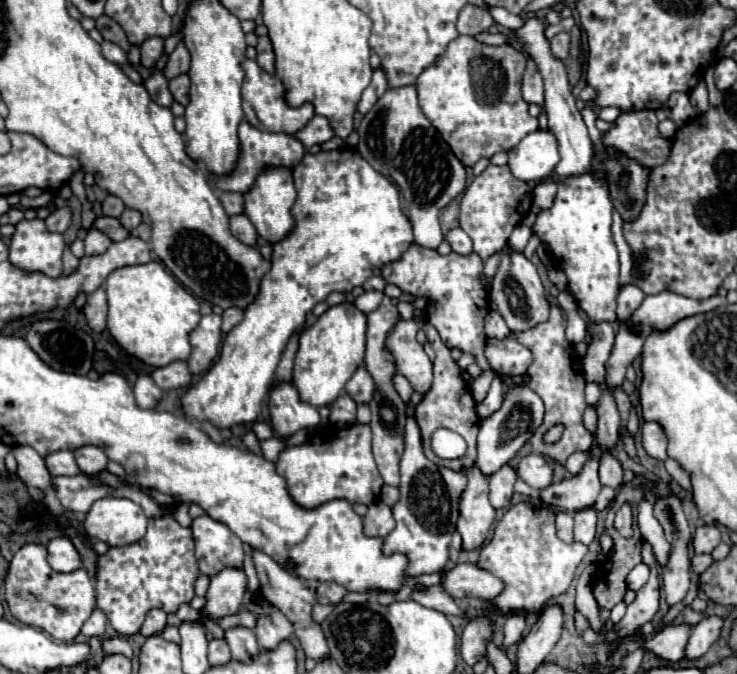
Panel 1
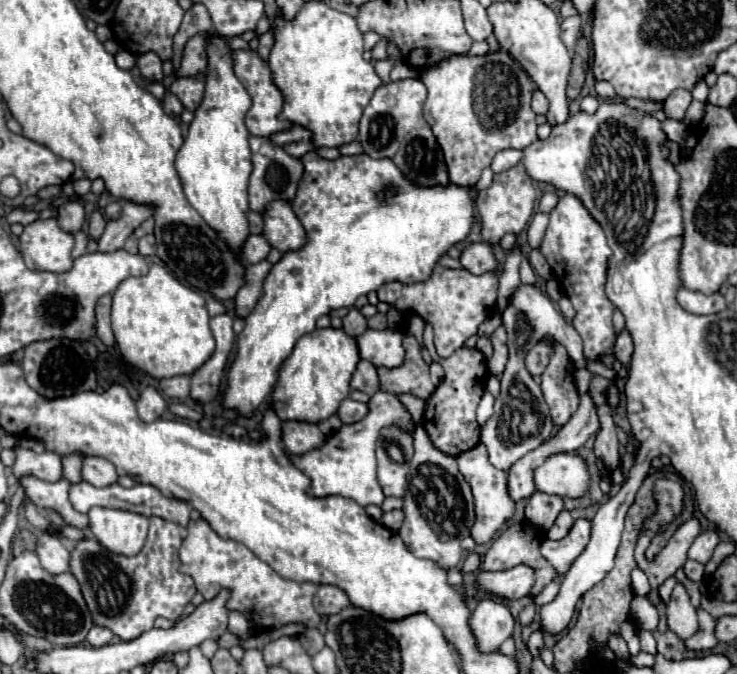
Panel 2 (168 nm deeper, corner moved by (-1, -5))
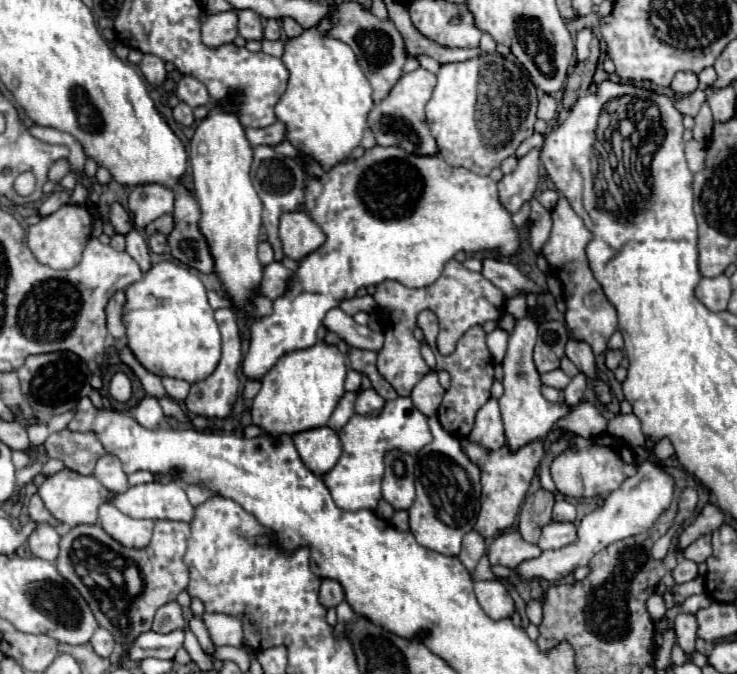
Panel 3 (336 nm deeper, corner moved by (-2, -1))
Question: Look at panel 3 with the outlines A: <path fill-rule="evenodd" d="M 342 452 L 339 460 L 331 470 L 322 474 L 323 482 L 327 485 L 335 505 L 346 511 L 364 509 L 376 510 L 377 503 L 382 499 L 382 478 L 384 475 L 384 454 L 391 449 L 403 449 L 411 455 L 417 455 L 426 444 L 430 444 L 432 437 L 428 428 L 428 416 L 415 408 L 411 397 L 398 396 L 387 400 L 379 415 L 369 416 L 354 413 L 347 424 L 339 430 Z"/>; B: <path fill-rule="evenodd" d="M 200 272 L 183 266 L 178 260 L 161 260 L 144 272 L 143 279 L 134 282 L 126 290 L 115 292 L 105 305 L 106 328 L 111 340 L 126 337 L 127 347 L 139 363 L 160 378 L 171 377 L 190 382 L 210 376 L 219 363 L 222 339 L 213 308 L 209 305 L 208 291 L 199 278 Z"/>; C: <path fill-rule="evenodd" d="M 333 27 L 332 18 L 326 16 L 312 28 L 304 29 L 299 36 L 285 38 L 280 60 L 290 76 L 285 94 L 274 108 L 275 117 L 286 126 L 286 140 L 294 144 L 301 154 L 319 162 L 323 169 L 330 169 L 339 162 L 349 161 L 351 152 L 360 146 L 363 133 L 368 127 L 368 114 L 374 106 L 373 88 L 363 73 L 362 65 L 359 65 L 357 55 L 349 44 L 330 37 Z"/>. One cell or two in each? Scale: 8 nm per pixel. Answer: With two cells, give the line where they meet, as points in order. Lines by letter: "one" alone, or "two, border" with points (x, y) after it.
A: one
B: two, border (124, 290), (125, 299), (121, 307), (120, 320), (126, 336)
C: one

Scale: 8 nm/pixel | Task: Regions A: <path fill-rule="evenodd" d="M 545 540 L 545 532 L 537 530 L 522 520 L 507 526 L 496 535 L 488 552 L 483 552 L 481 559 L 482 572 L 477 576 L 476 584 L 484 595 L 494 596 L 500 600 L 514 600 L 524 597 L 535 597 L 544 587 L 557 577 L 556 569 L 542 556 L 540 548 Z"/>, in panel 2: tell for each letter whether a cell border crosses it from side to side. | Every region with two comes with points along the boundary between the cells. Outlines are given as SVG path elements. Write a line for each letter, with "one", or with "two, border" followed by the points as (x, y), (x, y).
A: two, border (483, 571), (507, 569), (520, 563), (529, 565), (534, 571), (534, 582), (529, 595)

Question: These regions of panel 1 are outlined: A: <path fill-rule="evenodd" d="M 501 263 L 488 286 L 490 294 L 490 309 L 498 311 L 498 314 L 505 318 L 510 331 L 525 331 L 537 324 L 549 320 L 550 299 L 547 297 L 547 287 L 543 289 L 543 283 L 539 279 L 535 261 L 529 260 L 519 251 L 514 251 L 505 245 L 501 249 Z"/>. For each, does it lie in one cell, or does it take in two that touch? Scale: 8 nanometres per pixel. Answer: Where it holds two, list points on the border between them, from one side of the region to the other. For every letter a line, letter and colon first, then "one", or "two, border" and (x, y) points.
A: one

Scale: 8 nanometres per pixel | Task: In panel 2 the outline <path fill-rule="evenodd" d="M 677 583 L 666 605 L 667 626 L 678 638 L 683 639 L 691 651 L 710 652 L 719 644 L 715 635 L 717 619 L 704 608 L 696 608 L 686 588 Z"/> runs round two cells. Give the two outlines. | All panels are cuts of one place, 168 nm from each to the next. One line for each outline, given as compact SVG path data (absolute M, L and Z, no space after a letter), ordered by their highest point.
M677 583L666 605L667 626L680 639L694 636L699 628L697 608L690 603L691 597L684 587L683 584Z
M702 607L697 608L697 618L699 620L699 628L694 633L694 636L683 639L684 645L691 651L710 652L719 644L719 640L715 635L717 619Z

